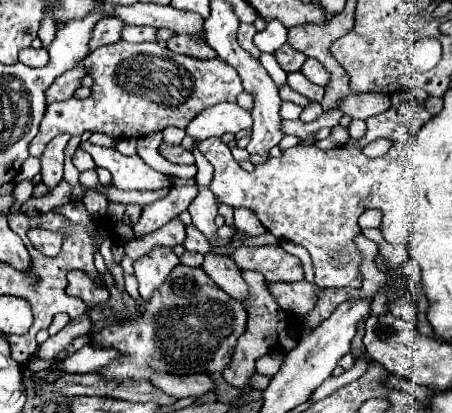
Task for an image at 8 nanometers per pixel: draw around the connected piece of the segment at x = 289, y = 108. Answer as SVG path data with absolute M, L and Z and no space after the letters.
M284 102L280 110L282 110L280 114L282 114L284 120L298 120L300 112L302 112L302 108L298 104L292 104L292 102Z

